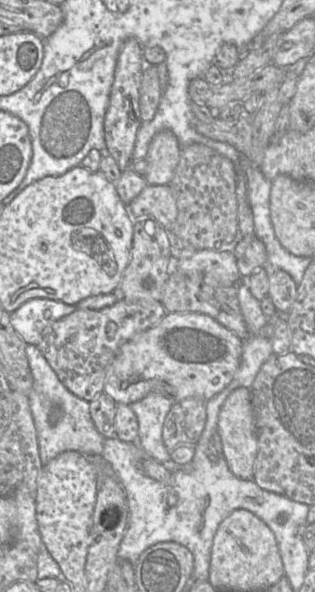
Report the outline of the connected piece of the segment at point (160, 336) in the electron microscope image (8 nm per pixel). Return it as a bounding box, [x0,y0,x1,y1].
[104,312,243,405]

